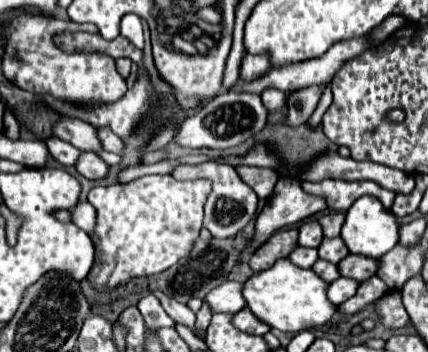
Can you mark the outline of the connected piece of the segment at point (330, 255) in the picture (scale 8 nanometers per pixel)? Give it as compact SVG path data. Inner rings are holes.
M325 238L325 240L319 244L317 252L319 252L319 258L321 258L321 260L333 262L333 264L337 264L339 260L343 260L343 258L349 254L349 250L345 248L345 242L343 242L341 238Z

